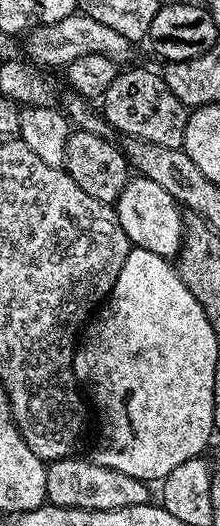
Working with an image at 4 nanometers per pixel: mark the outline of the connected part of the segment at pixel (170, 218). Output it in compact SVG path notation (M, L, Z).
M142 173L128 178L113 204L113 210L119 219L121 229L127 231L132 244L143 247L164 257L171 257L178 252L185 234L185 219L182 219L180 206L172 198L170 191L159 182Z

